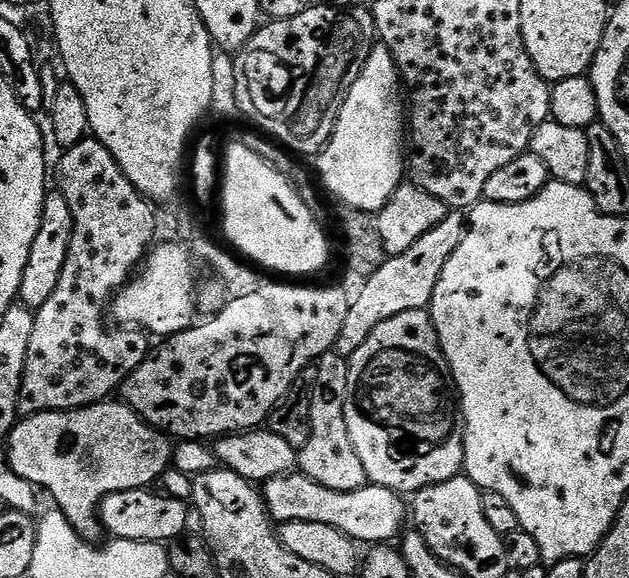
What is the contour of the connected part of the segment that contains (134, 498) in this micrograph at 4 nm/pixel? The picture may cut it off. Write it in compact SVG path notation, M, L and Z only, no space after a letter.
M149 488L116 491L108 495L98 507L98 517L102 528L111 538L120 541L139 541L157 545L175 541L187 532L186 524L192 521L192 513L187 502L167 497L161 492L155 493Z

